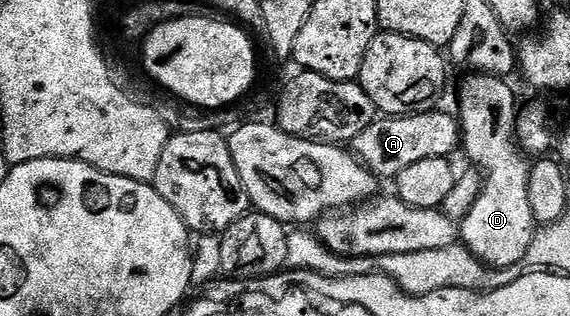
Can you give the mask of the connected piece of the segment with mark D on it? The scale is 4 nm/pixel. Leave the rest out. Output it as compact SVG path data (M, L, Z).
M470 74L465 77L462 89L458 92L457 115L460 117L462 129L461 147L466 148L466 156L478 168L486 171L480 180L478 197L468 214L460 222L460 240L467 250L480 262L489 268L518 268L525 261L528 246L532 246L532 238L536 231L532 206L528 203L528 174L530 164L527 157L520 151L520 145L514 135L519 101L514 101L514 92L509 88L507 81L501 76L483 76Z

